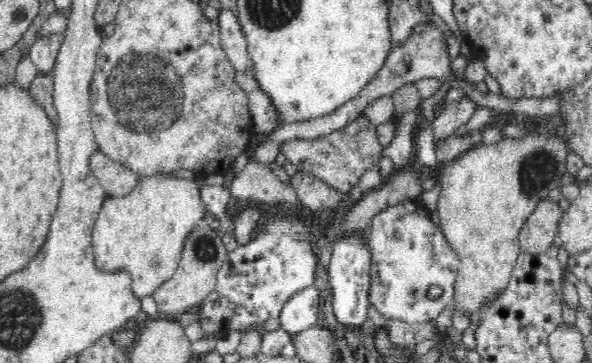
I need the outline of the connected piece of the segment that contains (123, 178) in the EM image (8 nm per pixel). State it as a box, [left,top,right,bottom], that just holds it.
[88,149,138,196]

